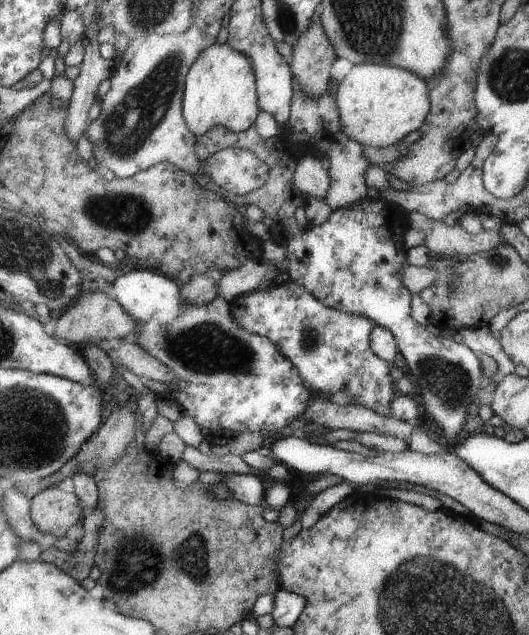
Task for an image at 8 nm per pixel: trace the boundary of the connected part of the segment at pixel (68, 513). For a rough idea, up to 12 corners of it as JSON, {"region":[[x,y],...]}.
{"region":[[60,486],[30,499],[31,520],[41,533],[60,538],[78,521],[78,500]]}

